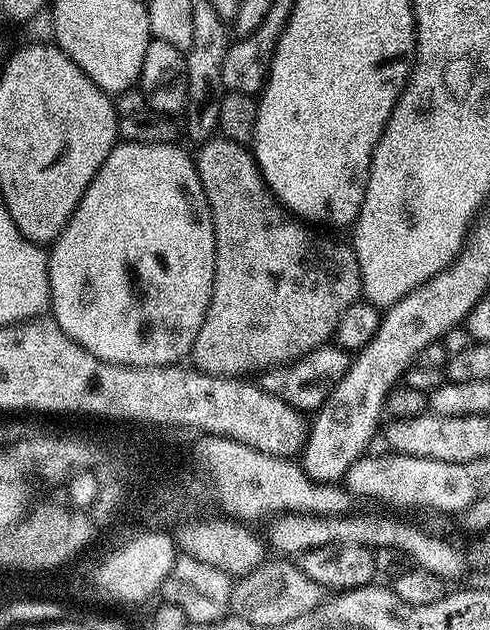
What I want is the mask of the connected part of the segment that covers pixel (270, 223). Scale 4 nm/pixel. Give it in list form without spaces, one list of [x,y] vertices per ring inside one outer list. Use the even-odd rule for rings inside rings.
[[[213,136],[199,147],[200,151],[195,151],[194,161],[196,171],[202,184],[202,192],[206,192],[206,200],[210,208],[210,216],[214,224],[214,240],[216,241],[216,259],[214,260],[214,284],[212,285],[212,295],[206,316],[202,320],[202,328],[198,328],[198,336],[192,345],[190,362],[197,370],[210,376],[219,378],[239,378],[241,376],[256,376],[266,370],[273,370],[276,366],[285,366],[287,362],[293,362],[308,354],[312,350],[317,350],[320,346],[329,345],[333,341],[338,320],[342,320],[342,312],[346,308],[353,306],[361,297],[360,289],[360,265],[356,259],[355,249],[344,242],[335,242],[332,238],[327,238],[324,234],[315,234],[311,225],[305,224],[301,219],[290,216],[288,211],[276,201],[275,196],[268,191],[268,186],[264,182],[264,177],[260,174],[260,169],[256,159],[252,156],[252,151],[247,145],[231,142],[223,136]]]

